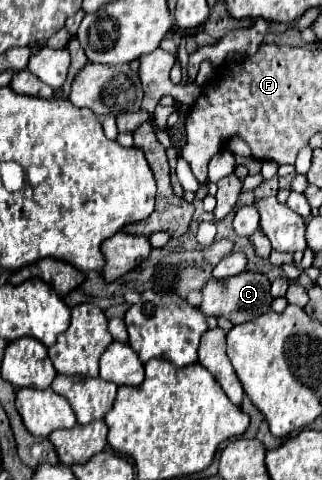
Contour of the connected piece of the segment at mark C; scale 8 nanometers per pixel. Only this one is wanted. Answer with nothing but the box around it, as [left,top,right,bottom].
[200,271,272,325]

